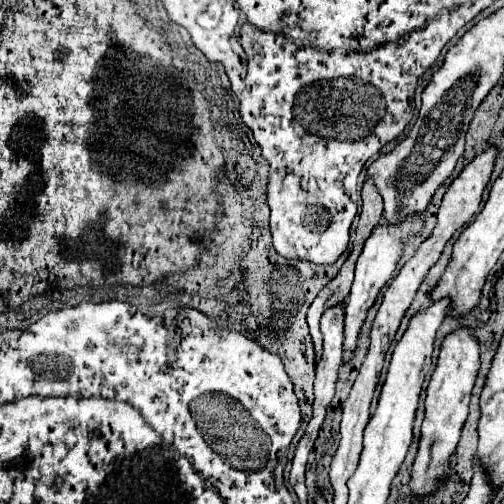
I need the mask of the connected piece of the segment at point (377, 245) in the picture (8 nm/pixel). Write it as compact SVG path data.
M412 212L412 216L406 218L406 222L402 220L400 224L388 224L382 222L374 228L374 234L366 240L364 250L356 262L356 276L348 294L348 302L346 302L346 328L344 328L344 362L350 360L352 350L356 348L356 338L360 332L360 326L366 318L368 308L374 304L380 288L392 278L396 264L400 260L400 256L404 254L406 246L422 232L424 228L424 220L426 220L426 212Z

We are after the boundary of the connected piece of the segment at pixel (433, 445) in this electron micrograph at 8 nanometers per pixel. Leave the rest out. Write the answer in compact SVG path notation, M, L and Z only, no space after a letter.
M462 326L450 332L442 342L438 364L426 390L426 416L422 422L420 448L414 460L412 480L410 480L410 488L420 496L434 492L438 488L440 474L444 474L448 468L450 454L454 454L456 450L456 444L460 440L460 430L468 416L470 394L476 384L478 370L480 370L480 344L478 338L474 336L474 330Z

